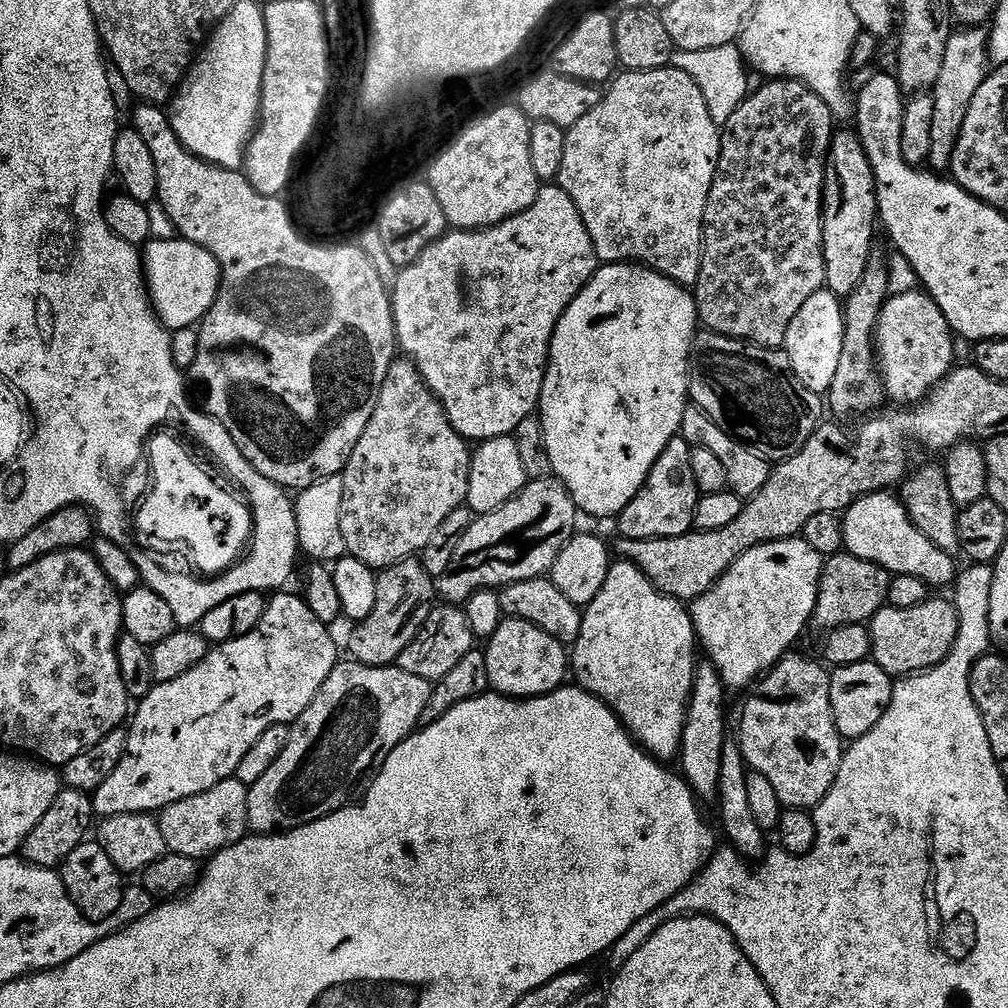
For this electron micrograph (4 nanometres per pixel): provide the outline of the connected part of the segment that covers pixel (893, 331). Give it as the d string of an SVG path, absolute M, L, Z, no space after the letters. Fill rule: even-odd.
M923 290L898 292L889 295L884 301L880 317L876 323L874 347L878 361L878 371L884 386L887 399L897 400L900 406L915 406L931 392L943 376L948 375L954 367L957 341L954 339L951 326L946 322L942 310L932 301L932 297Z

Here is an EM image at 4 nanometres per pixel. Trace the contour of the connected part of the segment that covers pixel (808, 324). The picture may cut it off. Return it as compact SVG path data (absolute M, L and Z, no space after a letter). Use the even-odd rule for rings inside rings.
M827 290L810 294L802 310L794 314L794 322L790 322L790 330L786 330L783 346L798 382L802 382L806 390L817 394L826 394L830 390L834 373L838 371L838 361L842 359L843 337L844 306L841 297Z

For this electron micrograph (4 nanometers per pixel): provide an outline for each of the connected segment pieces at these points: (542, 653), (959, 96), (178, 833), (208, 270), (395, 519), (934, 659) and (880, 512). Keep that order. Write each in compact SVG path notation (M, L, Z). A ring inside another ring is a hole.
M511 618L505 619L492 639L487 641L484 657L488 683L501 696L544 696L561 687L565 683L564 675L567 677L570 672L570 656L565 645L550 638L550 634L538 630L538 626Z
M964 26L953 31L950 42L946 42L946 54L942 70L938 73L938 82L930 92L934 98L934 122L930 133L927 167L931 171L944 174L951 169L954 150L958 146L958 134L962 134L962 122L966 122L970 102L974 102L974 94L978 94L978 86L982 86L989 71L987 31L980 26Z
M235 778L218 782L218 786L210 786L202 794L194 794L190 798L182 798L182 802L174 802L161 808L158 813L162 838L166 838L168 852L182 854L197 862L209 858L237 844L249 835L248 827L248 790L249 785L238 782Z
M183 238L151 239L142 248L144 278L148 285L148 299L161 324L169 330L199 325L216 303L220 289L220 264L194 242Z
M397 358L392 361L390 370L386 370L386 382L382 382L382 390L378 394L378 402L374 406L374 414L362 430L362 438L358 438L358 446L350 454L350 462L342 473L344 478L344 489L342 490L342 538L347 555L358 558L358 562L366 562L374 570L383 570L394 566L403 560L413 559L417 554L423 553L424 547L430 542L430 537L434 535L434 530L442 526L442 521L454 510L465 507L468 498L468 486L470 480L470 466L472 465L473 449L469 441L459 436L454 430L454 426L448 421L448 416L444 412L439 400L433 396L432 391L424 385L424 379L415 364L407 358Z
M930 598L922 606L910 606L910 610L898 610L887 606L880 608L868 624L872 639L871 661L882 666L893 678L907 678L918 672L938 666L950 654L958 638L958 614L951 599Z
M887 491L871 492L855 500L843 513L842 523L844 548L853 556L874 562L889 574L910 574L914 578L922 578L922 582L930 586L951 585L958 575L958 567L952 561L955 560L953 553L943 552L934 546L934 542L930 542L930 538L926 538L922 530L914 526L899 499Z

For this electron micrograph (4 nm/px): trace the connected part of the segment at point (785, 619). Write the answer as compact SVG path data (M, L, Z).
M793 538L790 540L771 540L765 544L759 544L754 546L750 550L746 550L746 554L741 556L730 565L723 574L720 576L718 582L714 582L714 586L710 586L710 590L706 590L704 594L699 596L697 600L691 601L690 611L692 613L692 625L696 631L696 639L699 647L706 655L707 663L712 664L718 670L718 674L725 689L732 690L732 688L744 688L755 685L759 681L760 677L765 672L769 672L783 658L787 656L789 652L793 651L797 647L796 639L804 632L804 627L807 624L811 625L814 620L816 610L816 598L818 596L818 586L820 585L820 579L822 578L822 570L824 569L825 557L818 554L818 550L812 549L812 547L803 540L803 538Z

